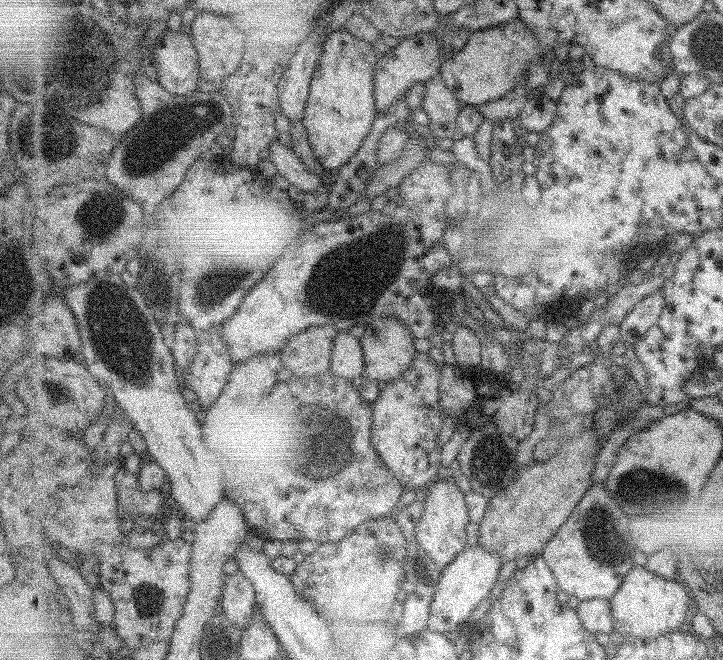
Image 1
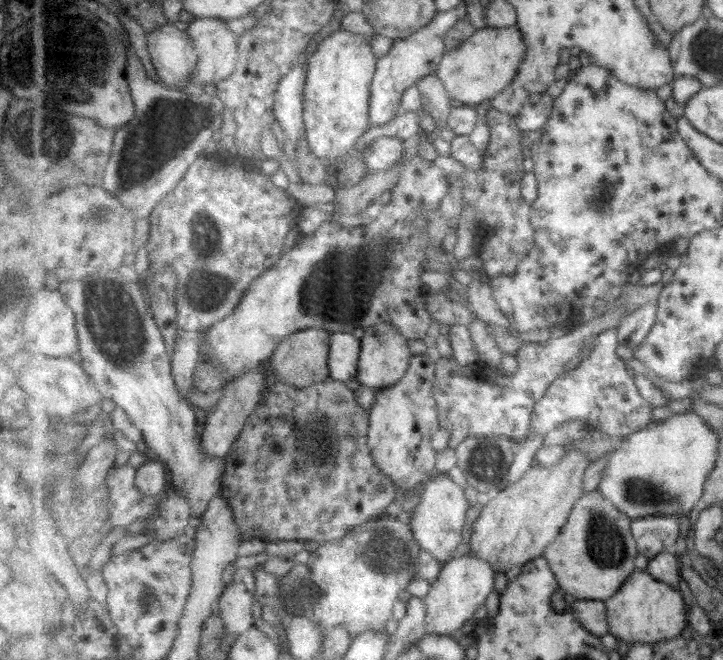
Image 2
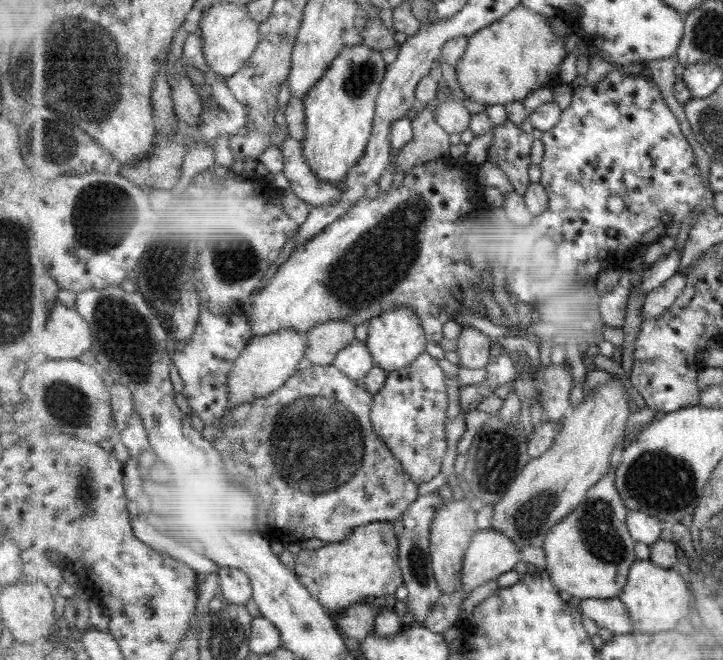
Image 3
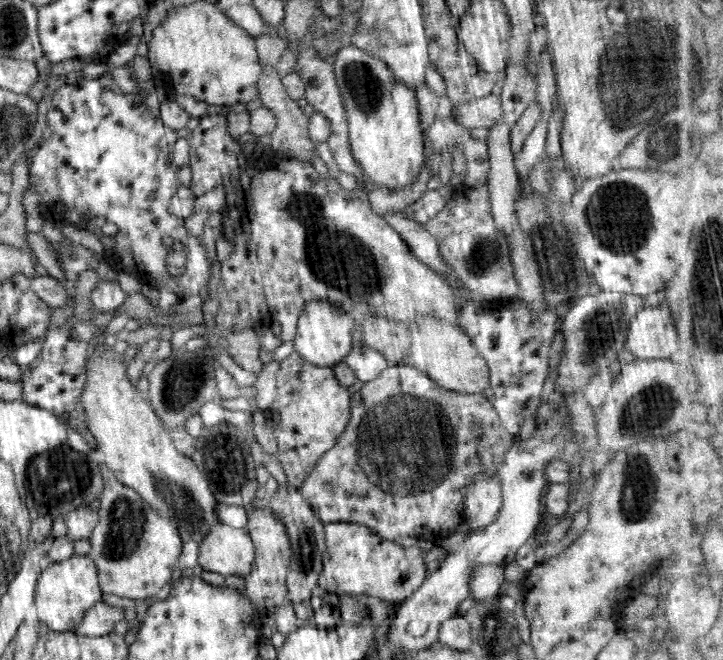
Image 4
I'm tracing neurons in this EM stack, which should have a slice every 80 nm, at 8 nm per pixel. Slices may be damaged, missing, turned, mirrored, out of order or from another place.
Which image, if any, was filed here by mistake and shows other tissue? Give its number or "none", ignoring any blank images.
none

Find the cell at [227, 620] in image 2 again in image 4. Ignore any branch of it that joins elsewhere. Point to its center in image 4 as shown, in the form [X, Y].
[484, 583]

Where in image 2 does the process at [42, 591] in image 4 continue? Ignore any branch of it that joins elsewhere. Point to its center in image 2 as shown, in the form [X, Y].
[646, 611]

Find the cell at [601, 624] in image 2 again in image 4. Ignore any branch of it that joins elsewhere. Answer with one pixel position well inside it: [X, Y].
[100, 619]

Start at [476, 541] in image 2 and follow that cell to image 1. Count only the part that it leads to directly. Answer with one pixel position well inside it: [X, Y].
[519, 523]

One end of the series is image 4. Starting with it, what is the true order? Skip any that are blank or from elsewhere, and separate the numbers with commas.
4, 3, 1, 2

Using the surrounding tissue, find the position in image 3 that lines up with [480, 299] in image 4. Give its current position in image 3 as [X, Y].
[242, 299]

